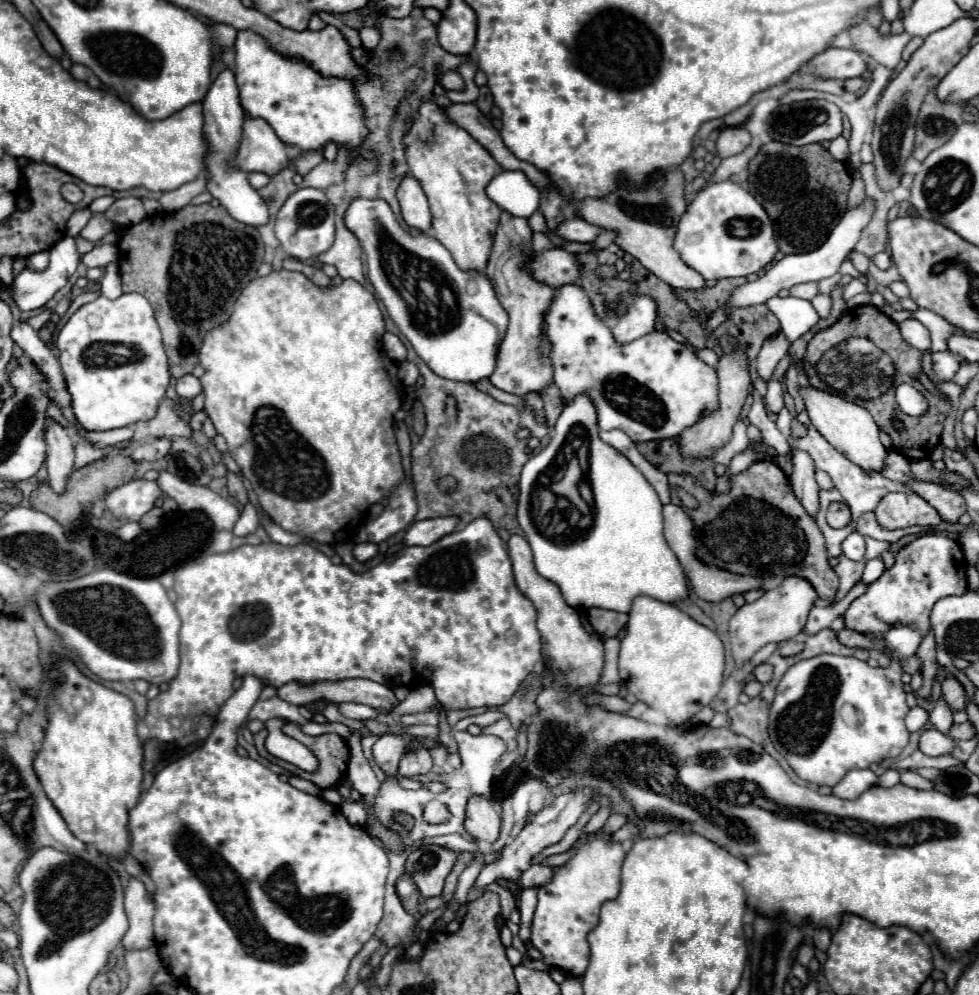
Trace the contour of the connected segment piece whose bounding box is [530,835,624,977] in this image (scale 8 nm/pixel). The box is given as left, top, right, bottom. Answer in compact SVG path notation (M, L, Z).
M590 835L590 841L582 845L576 855L562 867L558 867L552 881L538 887L538 907L532 919L530 943L542 953L546 965L562 969L566 975L580 977L590 959L588 931L598 923L600 905L614 899L620 891L620 867L624 851L620 843L610 843L610 837Z

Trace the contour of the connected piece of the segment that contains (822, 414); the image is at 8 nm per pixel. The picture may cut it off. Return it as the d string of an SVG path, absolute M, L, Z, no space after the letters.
M812 385L798 387L798 391L800 391L800 397L802 397L804 405L806 405L806 411L810 415L812 425L820 431L820 435L834 449L838 449L842 455L846 455L852 463L856 463L862 469L874 469L874 471L882 469L886 447L880 443L878 427L876 427L872 415L864 407L860 407L856 403L850 403L850 401L838 397L838 395L816 389Z

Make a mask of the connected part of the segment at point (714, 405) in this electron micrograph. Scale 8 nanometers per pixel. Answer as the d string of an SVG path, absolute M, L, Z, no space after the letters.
M566 285L556 291L546 315L546 335L552 343L552 365L556 371L554 383L560 387L562 397L570 401L578 393L588 393L596 403L598 425L604 431L622 429L636 443L672 439L696 425L704 413L718 409L718 375L714 367L700 361L688 345L674 341L664 331L652 331L628 345L618 345L610 329L596 317L588 295L578 285Z

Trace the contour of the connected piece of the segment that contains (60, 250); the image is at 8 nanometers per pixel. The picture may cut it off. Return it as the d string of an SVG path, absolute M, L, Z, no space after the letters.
M66 235L50 249L50 265L44 271L24 269L12 285L12 299L22 311L46 305L58 289L62 289L80 263L74 237Z

